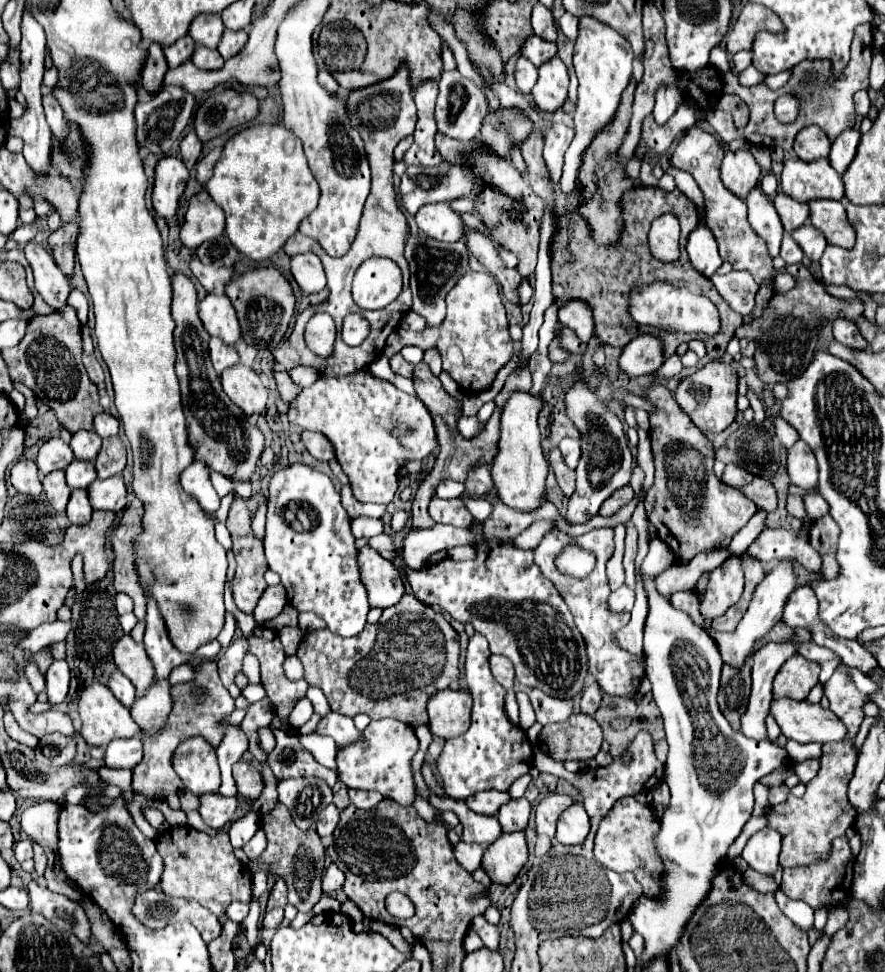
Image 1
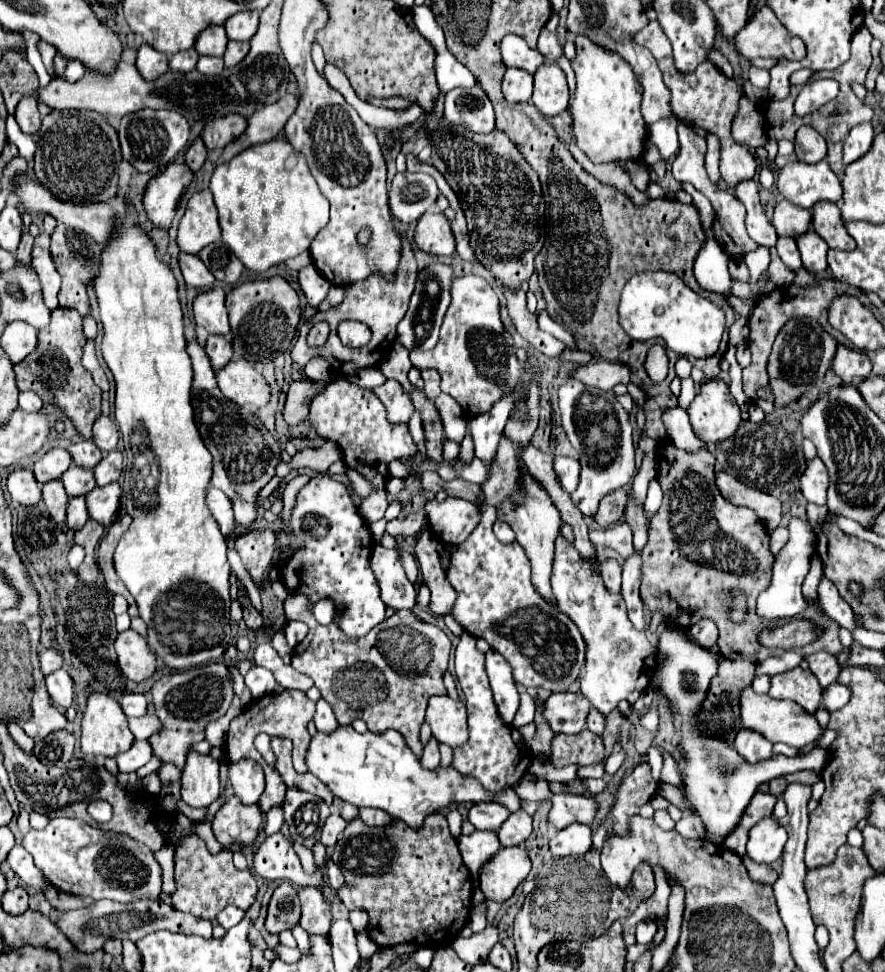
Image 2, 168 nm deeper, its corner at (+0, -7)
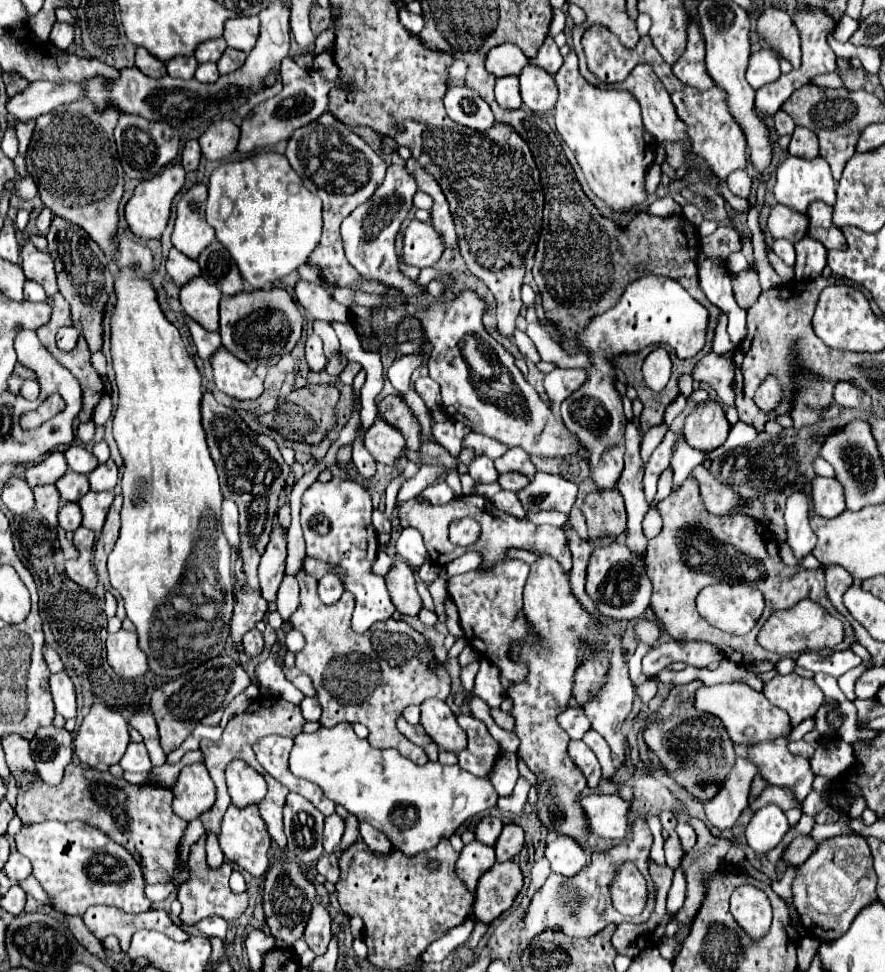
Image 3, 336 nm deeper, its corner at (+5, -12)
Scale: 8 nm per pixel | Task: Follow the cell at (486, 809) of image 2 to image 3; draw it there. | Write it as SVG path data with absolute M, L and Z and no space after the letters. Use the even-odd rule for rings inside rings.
M485 817L475 827L477 841L481 841L485 845L495 845L501 829L503 829L503 821L501 819L497 819L497 817Z

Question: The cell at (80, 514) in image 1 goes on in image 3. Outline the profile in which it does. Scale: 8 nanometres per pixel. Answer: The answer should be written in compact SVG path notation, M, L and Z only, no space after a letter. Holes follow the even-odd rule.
M63 503L59 509L59 527L65 531L75 531L81 525L81 511L77 503Z

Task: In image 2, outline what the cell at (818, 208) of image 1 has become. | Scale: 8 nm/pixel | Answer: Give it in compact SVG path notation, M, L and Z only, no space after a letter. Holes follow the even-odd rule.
M834 202L814 204L812 228L818 236L822 236L826 240L826 244L830 248L838 248L838 250L854 250L856 248L854 238L846 232L844 220L840 216L840 208Z

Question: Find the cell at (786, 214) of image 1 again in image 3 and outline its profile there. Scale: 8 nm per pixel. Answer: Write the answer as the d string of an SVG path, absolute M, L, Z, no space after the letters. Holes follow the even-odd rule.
M775 205L771 209L767 229L775 239L787 239L791 243L797 243L807 235L807 223L807 215L793 211L785 205Z

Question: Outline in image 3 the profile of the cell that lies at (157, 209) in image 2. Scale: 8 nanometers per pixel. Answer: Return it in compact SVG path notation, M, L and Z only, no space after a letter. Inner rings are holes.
M175 163L167 167L163 173L159 173L157 177L147 179L137 185L133 197L125 205L125 221L135 237L139 239L159 239L161 237L161 233L165 231L167 219L169 219L171 201L177 195L177 191L183 187L183 183L185 183L185 171L181 163Z

